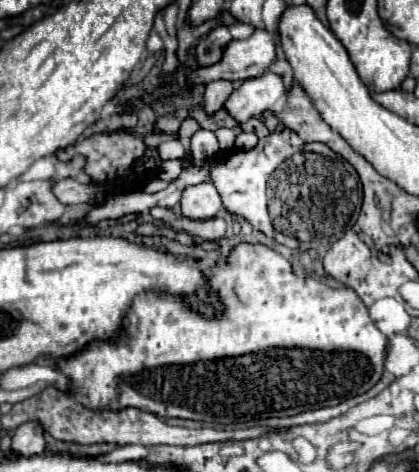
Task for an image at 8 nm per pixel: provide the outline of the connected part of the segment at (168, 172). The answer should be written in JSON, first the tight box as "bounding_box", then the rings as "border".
{"bounding_box":[158,159,182,183],"border":[[[181,159],[166,160],[160,163],[160,169],[158,169],[158,177],[166,183],[178,179],[178,175],[182,172]]]}

